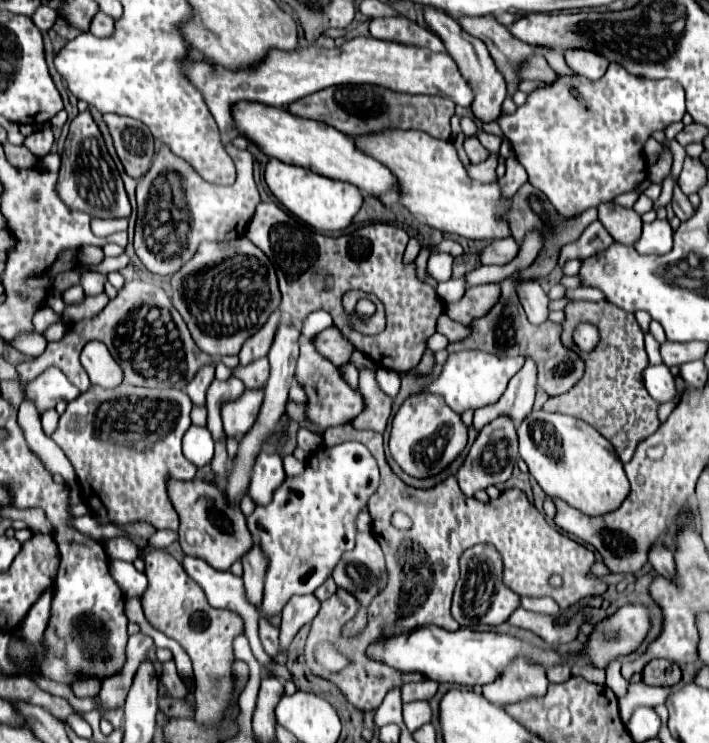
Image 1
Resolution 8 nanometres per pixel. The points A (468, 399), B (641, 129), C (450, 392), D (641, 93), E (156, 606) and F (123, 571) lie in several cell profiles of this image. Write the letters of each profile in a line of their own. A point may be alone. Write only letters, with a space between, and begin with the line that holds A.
A C
B D
E
F

